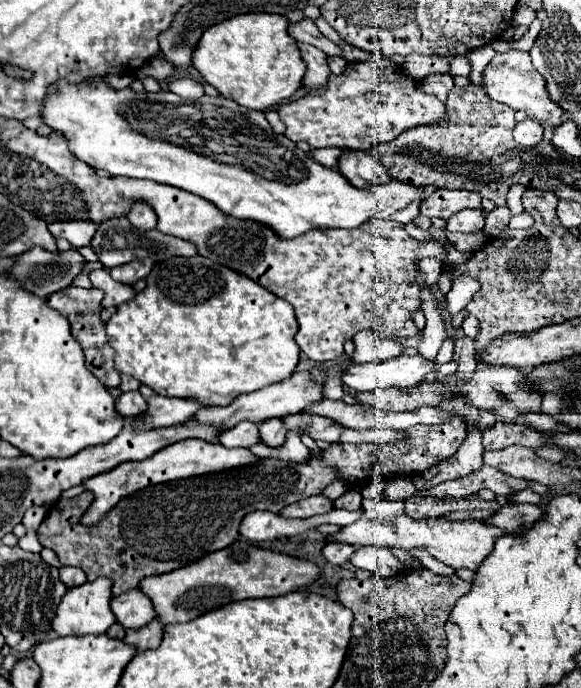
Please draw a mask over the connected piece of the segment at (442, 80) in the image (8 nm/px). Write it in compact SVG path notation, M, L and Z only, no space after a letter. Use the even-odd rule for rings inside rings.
M426 77L422 79L420 83L420 89L430 93L430 95L436 95L442 103L446 103L446 97L448 97L448 91L454 87L454 79L452 77Z

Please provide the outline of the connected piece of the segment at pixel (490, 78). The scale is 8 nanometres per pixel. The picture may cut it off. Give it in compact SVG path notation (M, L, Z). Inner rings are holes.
M508 51L508 53L498 53L484 69L482 73L482 87L486 95L498 103L504 103L512 109L522 109L530 117L540 119L546 125L558 127L562 123L562 109L554 105L546 93L546 85L542 75L532 67L530 55L522 51Z

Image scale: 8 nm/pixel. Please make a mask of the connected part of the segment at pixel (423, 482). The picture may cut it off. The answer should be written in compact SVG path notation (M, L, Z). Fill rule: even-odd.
M470 425L468 435L466 435L462 447L458 449L458 453L446 461L440 461L438 465L430 467L430 471L426 471L426 475L418 475L418 479L412 479L412 483L417 490L423 491L436 487L438 483L470 475L470 473L482 469L482 465L484 465L482 453L484 453L482 433L478 427Z

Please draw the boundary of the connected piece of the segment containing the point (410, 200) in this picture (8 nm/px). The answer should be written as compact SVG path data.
M60 79L58 83L50 83L48 87L48 97L42 101L42 121L56 133L62 133L68 141L68 149L84 163L88 163L90 167L94 169L104 169L108 171L110 175L122 175L122 177L134 177L134 179L150 179L150 181L156 181L156 183L164 183L164 185L172 185L172 187L178 187L178 189L184 189L184 191L190 191L194 195L200 195L208 201L212 201L220 211L224 211L226 215L232 215L232 217L238 217L238 219L254 219L258 223L264 223L268 227L272 227L280 237L286 237L286 239L292 239L292 237L298 237L302 233L306 233L308 229L334 229L334 227L358 227L362 225L364 221L368 219L374 219L374 217L380 217L380 219L392 219L392 221L398 221L398 223L412 223L418 215L420 215L420 203L422 203L422 197L420 197L420 191L418 187L414 185L408 185L408 183L402 183L402 181L390 181L390 183L384 183L384 185L376 185L376 187L368 187L368 189L354 189L346 177L338 175L336 169L328 169L328 167L322 167L320 163L316 163L308 153L300 151L296 147L296 143L292 143L286 135L278 135L274 133L274 129L270 127L270 123L266 121L264 113L260 111L252 111L252 109L246 109L246 107L240 107L238 103L230 101L230 99L224 99L224 97L208 97L208 95L202 95L202 99L196 99L196 101L184 101L180 99L178 95L174 95L172 91L158 91L158 93L136 93L132 91L130 87L128 89L112 89L106 81L98 81L98 83L90 83L90 81L80 81L80 83L70 83L70 81L64 81Z

